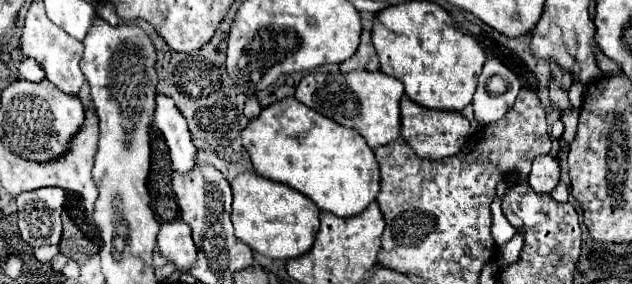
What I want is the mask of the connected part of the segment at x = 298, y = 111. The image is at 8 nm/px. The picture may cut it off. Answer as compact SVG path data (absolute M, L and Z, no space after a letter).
M295 98L265 108L259 118L249 122L241 138L243 146L251 154L251 162L257 174L299 190L301 194L311 198L319 210L327 210L339 218L351 218L355 214L361 214L379 194L379 164L367 142L355 130L343 128L341 124L319 116L319 112L313 112L305 104L299 104Z

